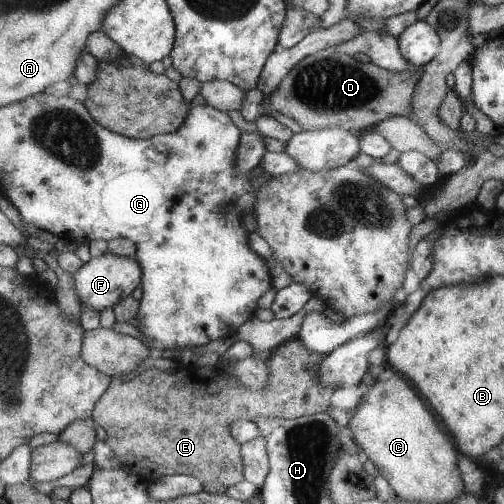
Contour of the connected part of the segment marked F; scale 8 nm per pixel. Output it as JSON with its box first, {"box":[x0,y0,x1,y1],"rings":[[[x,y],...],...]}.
{"box":[71,252,143,313],"rings":[[[105,252],[99,257],[91,258],[77,274],[72,275],[71,284],[81,305],[101,313],[105,308],[114,308],[131,296],[133,290],[141,286],[143,275],[141,262],[135,256],[115,256]]]}

